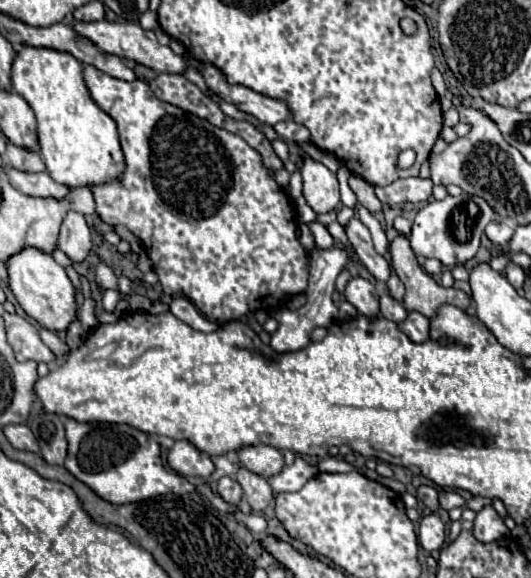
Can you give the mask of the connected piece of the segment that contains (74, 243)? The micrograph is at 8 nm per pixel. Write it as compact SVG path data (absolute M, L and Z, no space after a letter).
M71 210L63 220L59 234L59 250L63 250L77 264L85 262L85 258L91 254L91 228L87 226L83 214Z

